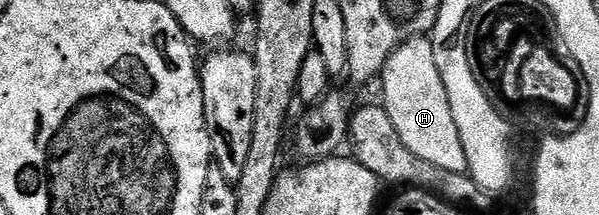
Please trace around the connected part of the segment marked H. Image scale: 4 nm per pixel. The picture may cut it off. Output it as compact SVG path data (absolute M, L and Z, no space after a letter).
M429 38L410 39L400 45L388 57L385 69L380 76L382 95L388 117L392 117L392 125L396 125L396 133L400 133L400 141L416 153L416 157L429 161L431 165L440 165L440 169L448 169L448 173L468 172L468 157L464 153L464 145L460 141L460 129L456 129L456 117L452 117L452 105L448 101L448 89L444 89L444 81L440 77L440 69L436 69L436 57L432 53Z

